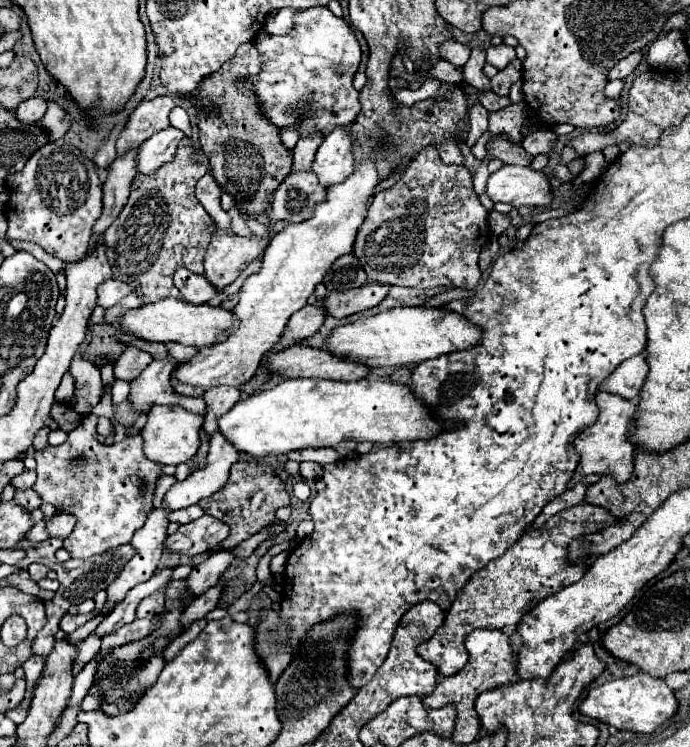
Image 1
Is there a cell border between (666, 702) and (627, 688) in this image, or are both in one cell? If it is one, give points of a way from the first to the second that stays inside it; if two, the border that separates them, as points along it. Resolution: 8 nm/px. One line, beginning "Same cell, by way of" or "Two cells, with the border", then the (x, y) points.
Same cell, by way of (665, 705), (646, 697)

